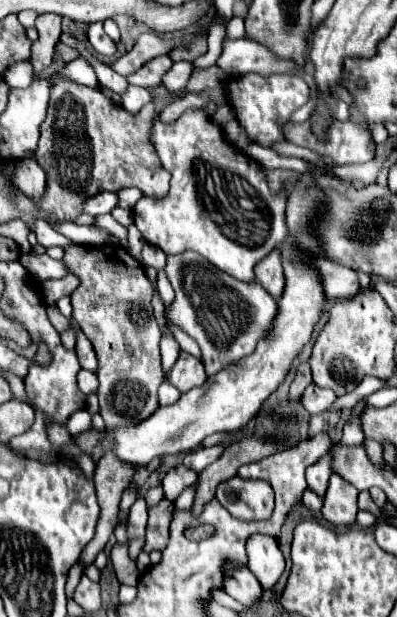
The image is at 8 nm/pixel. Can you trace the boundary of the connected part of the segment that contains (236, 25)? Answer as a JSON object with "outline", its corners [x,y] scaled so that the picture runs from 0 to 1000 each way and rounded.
{"outline":[[[587,26],[587,29],[577,32],[577,39],[572,39],[572,58],[567,58],[567,62],[587,62],[587,65],[597,65],[597,62],[607,62],[612,55],[617,55],[612,29]]]}

